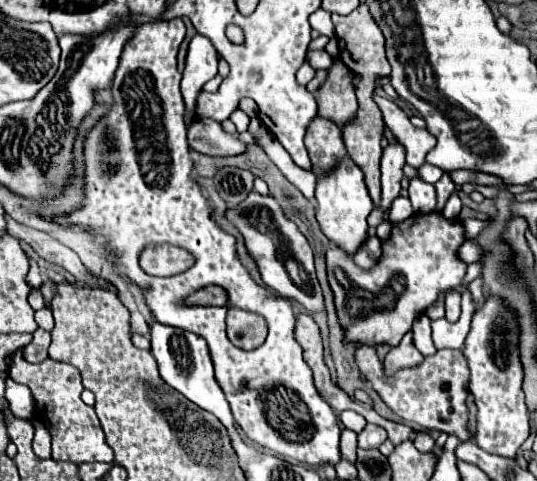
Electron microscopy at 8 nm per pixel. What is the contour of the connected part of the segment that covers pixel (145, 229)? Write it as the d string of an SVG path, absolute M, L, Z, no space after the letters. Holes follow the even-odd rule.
M182 19L178 21L150 21L136 29L132 41L126 43L120 65L114 75L112 85L112 107L110 111L90 129L84 139L84 201L82 205L62 217L52 217L58 225L78 225L90 235L104 237L106 247L114 255L114 265L126 281L138 285L144 295L144 303L150 309L152 317L170 327L180 327L184 331L192 331L206 339L208 351L214 363L216 381L222 387L236 423L244 429L244 433L256 441L258 445L288 455L306 465L336 465L340 459L340 425L332 407L320 397L314 387L312 371L302 359L302 347L294 339L296 317L288 299L276 295L268 287L258 285L246 267L240 263L236 255L236 237L222 231L212 219L212 205L202 195L200 185L192 179L194 161L190 157L190 149L186 143L186 125L184 125L184 99L180 93L180 71L176 63L178 47L186 35L186 27ZM146 245L178 245L188 249L196 257L196 265L188 271L172 277L152 277L146 275L138 265L140 249ZM204 285L222 285L228 291L228 299L234 307L256 311L268 321L268 337L266 341L254 349L244 351L236 349L226 337L226 309L224 307L188 307L184 305L184 295L202 289Z

